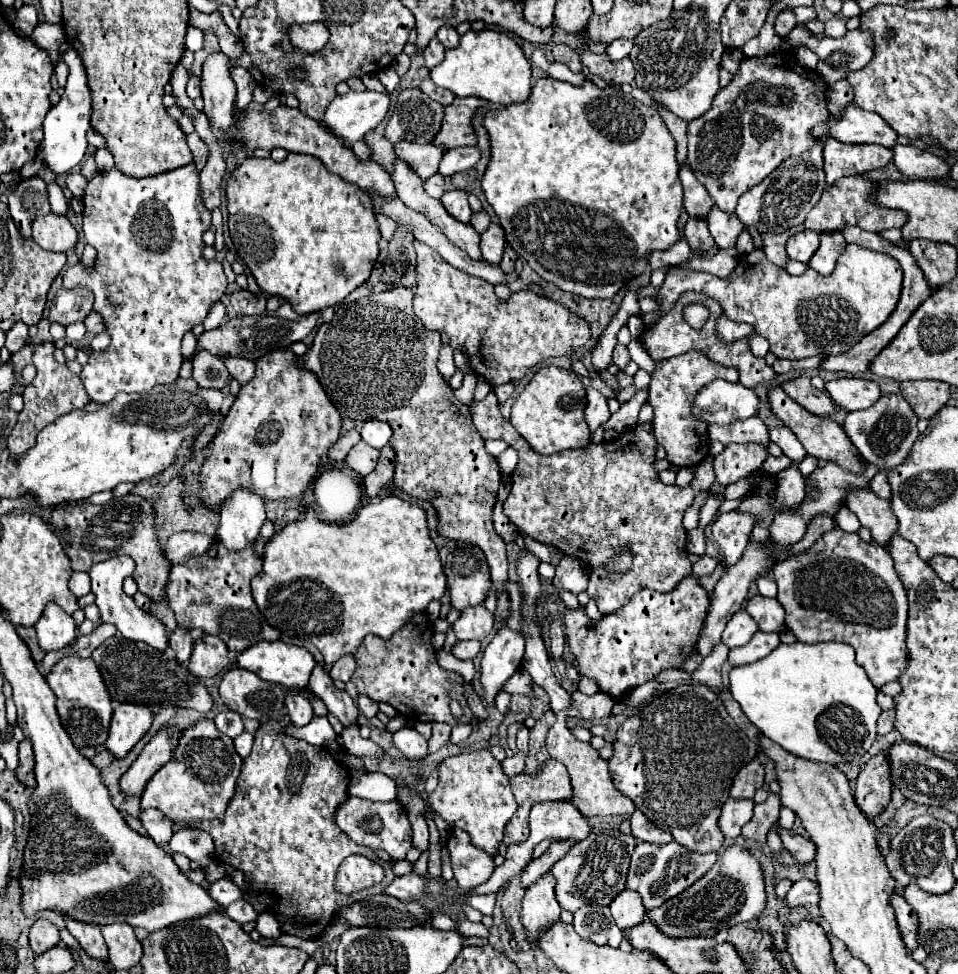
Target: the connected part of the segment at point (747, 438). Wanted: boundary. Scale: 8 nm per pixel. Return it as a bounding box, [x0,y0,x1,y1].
[708,416,770,446]

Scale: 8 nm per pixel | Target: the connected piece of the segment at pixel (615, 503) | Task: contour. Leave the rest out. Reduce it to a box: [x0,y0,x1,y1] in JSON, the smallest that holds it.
[470,392,716,614]

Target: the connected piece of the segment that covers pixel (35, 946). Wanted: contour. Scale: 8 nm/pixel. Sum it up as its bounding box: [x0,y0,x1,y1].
[30,918,60,954]

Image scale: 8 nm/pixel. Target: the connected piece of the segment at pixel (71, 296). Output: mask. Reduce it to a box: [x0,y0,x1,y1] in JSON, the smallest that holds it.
[48,288,94,326]

